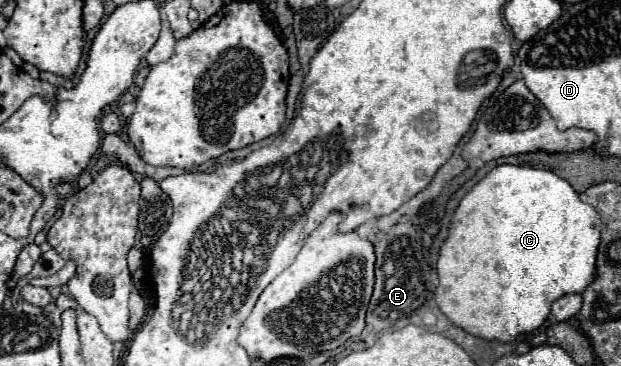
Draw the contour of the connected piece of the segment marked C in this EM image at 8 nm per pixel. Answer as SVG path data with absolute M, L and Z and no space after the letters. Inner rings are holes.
M512 164L496 166L460 200L460 204L458 204L454 216L452 216L450 234L444 240L444 244L440 248L438 262L436 262L436 272L438 272L438 278L440 278L440 284L436 288L436 304L438 304L440 312L454 326L466 330L472 336L486 338L486 340L498 340L498 342L514 342L518 336L530 334L532 330L540 328L546 322L552 302L556 302L558 298L562 298L566 294L582 294L594 282L598 244L600 244L600 218L598 218L598 212L590 204L584 204L580 200L578 192L574 192L574 188L564 178L560 178L554 172L544 170L544 168Z

